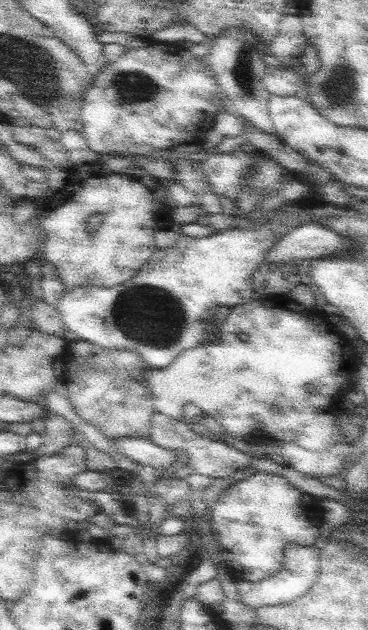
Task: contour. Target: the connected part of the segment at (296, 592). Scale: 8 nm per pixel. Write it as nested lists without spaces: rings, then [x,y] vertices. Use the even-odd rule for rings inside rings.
[[[295,543],[285,545],[283,549],[283,567],[276,574],[255,584],[239,581],[239,599],[243,604],[258,610],[263,606],[288,604],[309,592],[320,575],[322,549],[313,545],[301,546]]]

